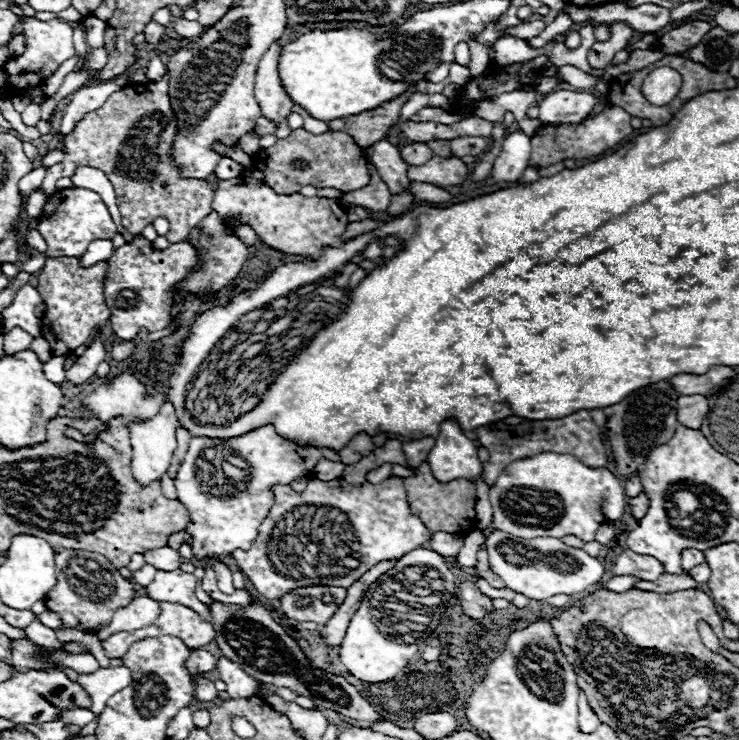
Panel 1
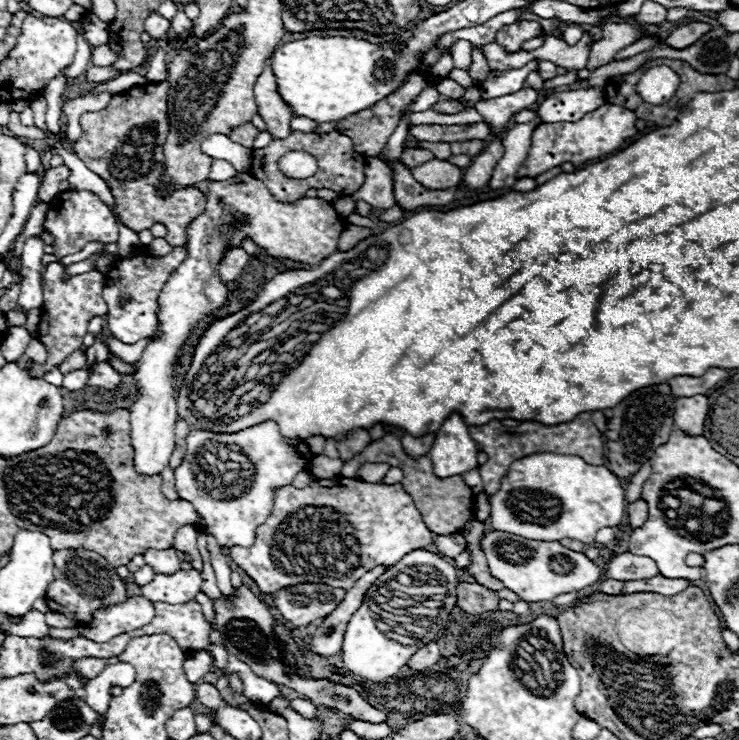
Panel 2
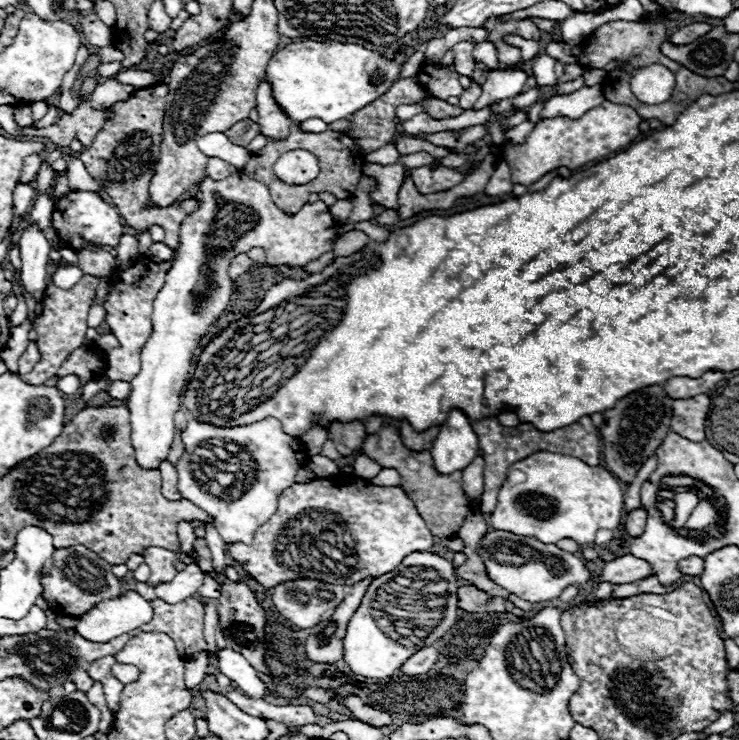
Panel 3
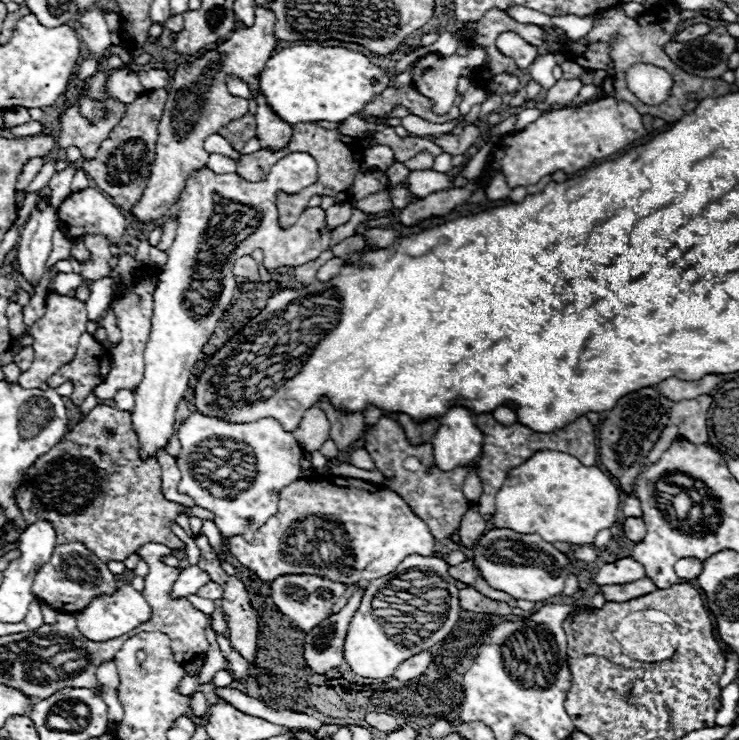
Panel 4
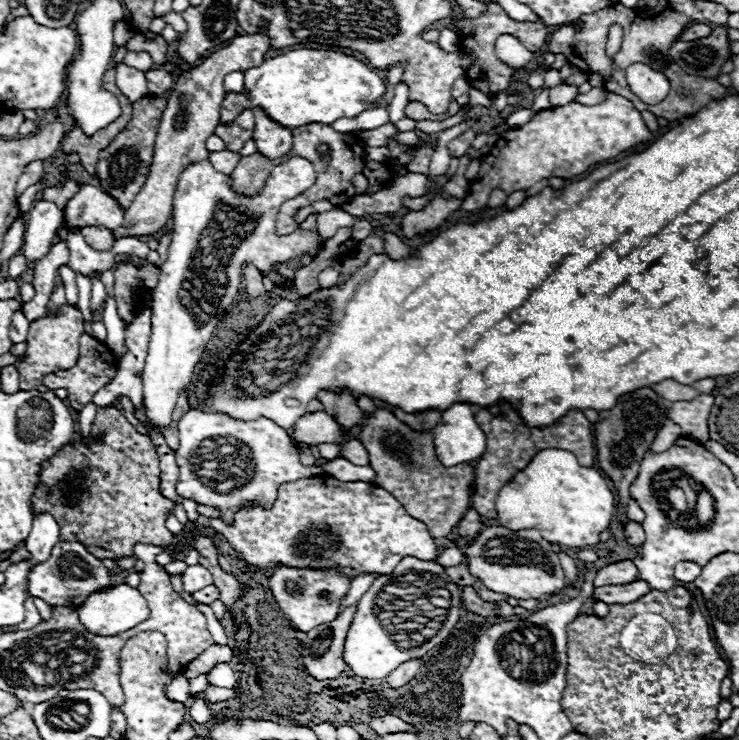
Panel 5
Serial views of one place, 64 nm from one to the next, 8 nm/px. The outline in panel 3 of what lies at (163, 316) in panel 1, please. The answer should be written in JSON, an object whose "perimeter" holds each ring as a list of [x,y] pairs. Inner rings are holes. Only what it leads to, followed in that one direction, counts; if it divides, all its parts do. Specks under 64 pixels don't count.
{"perimeter":[[[174,256],[164,262],[152,262],[150,258],[136,260],[126,270],[116,270],[110,276],[110,292],[106,296],[106,324],[110,326],[112,334],[118,338],[120,348],[108,350],[108,376],[112,380],[126,380],[130,382],[140,372],[140,348],[152,334],[152,304],[160,288],[164,286],[164,278],[174,264]]]}

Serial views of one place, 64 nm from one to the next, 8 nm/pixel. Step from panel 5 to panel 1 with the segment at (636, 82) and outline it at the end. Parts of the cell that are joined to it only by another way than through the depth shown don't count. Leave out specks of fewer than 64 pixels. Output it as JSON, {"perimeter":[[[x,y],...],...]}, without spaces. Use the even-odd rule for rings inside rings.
{"perimeter":[[[662,66],[662,68],[652,70],[644,78],[642,94],[646,96],[648,102],[664,106],[678,96],[680,88],[682,88],[682,76],[676,70],[668,68],[668,66]]]}

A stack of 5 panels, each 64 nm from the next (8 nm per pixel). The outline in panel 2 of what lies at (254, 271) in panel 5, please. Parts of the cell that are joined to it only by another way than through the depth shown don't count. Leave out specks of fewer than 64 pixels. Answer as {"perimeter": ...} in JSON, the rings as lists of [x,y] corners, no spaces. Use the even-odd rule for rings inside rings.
{"perimeter":[[[230,248],[224,252],[224,258],[218,266],[218,276],[222,282],[232,282],[236,280],[236,276],[242,272],[242,268],[248,262],[248,254],[244,252],[244,248]]]}

